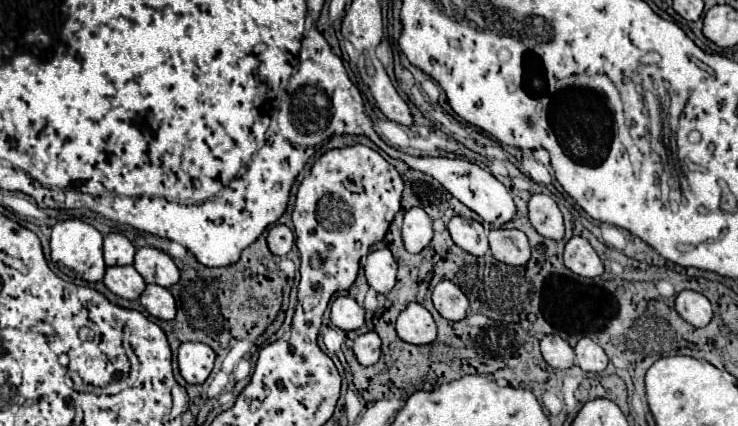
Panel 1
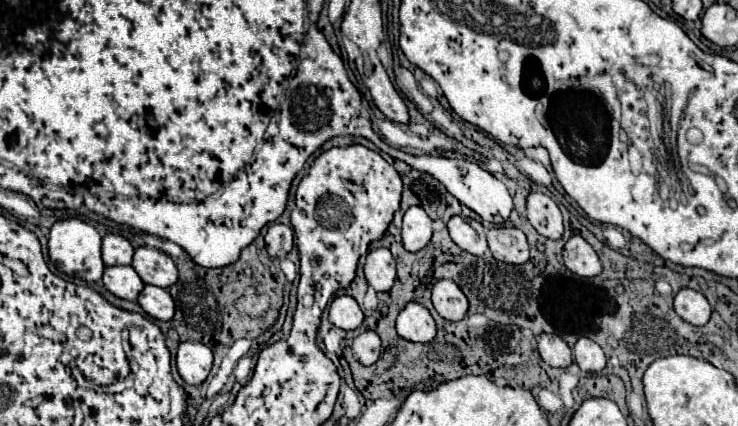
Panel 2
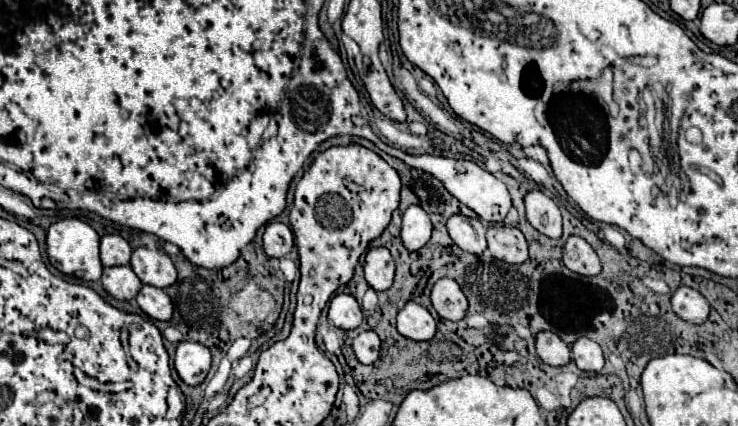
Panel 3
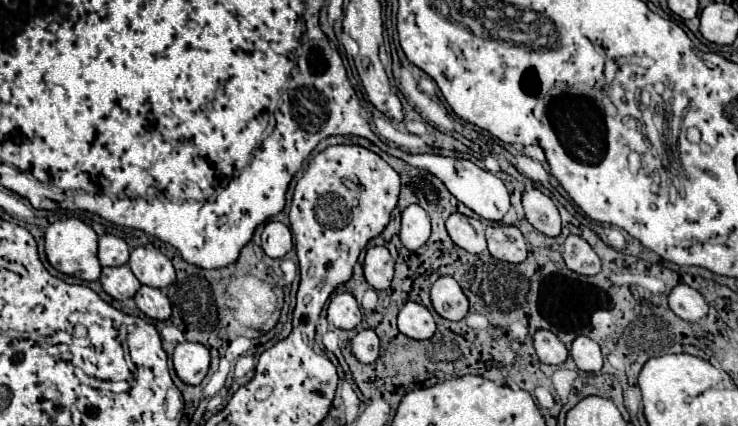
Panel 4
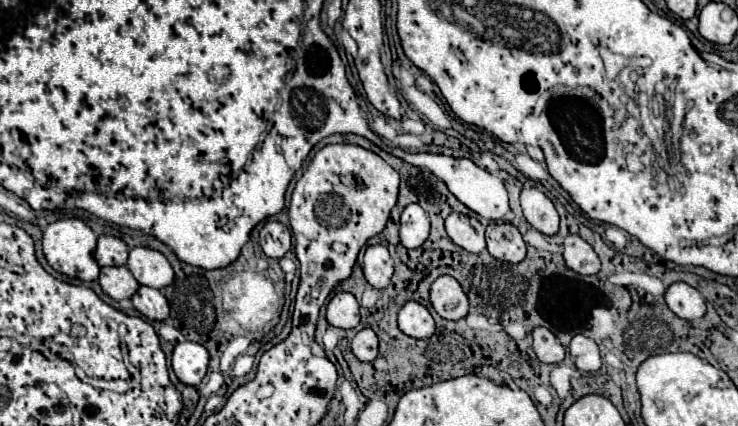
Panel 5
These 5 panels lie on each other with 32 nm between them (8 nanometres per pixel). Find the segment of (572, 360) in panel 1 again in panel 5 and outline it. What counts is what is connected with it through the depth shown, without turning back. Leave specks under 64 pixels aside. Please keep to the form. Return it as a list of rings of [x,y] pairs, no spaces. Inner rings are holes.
[[[538,326],[532,330],[530,336],[532,336],[532,350],[540,362],[560,364],[564,360],[566,352],[564,352],[562,344],[556,340],[556,336],[548,328]]]

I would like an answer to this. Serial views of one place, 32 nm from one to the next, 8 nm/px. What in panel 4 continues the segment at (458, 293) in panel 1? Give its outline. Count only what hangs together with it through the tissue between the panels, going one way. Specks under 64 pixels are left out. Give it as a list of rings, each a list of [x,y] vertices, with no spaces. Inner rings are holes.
[[[442,276],[430,290],[434,310],[446,320],[462,320],[468,312],[468,298],[452,276]]]

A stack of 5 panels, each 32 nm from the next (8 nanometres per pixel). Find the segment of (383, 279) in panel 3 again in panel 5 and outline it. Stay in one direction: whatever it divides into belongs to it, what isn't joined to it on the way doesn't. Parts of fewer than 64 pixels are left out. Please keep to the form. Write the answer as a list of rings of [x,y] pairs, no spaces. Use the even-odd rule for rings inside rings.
[[[368,246],[364,254],[362,270],[370,286],[378,290],[386,288],[392,278],[392,258],[388,254],[388,248],[386,246]]]

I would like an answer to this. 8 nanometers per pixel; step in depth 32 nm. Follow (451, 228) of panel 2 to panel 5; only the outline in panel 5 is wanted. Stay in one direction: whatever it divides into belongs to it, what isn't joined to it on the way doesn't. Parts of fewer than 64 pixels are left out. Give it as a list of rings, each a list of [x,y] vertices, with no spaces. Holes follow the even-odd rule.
[[[452,212],[446,218],[446,232],[454,240],[454,244],[458,244],[460,248],[464,248],[468,252],[482,252],[482,250],[486,250],[484,226],[476,218]]]

